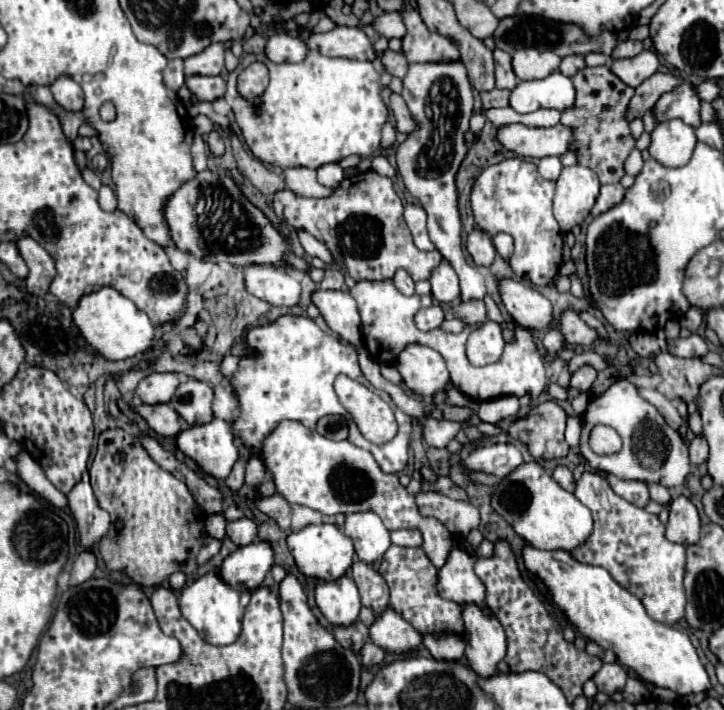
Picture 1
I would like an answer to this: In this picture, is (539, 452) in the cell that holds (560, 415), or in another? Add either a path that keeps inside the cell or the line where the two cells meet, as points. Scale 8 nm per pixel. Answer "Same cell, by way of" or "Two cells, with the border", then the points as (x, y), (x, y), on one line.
Same cell, by way of (541, 442)

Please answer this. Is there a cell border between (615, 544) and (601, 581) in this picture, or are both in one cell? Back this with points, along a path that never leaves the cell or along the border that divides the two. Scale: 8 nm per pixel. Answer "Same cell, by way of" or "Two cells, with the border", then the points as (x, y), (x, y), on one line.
Two cells, with the border (571, 552), (584, 565), (595, 565), (607, 569), (618, 585), (623, 585), (624, 589), (638, 597)

